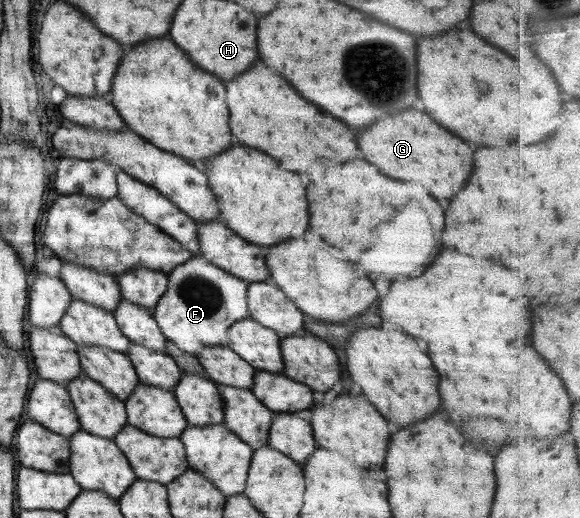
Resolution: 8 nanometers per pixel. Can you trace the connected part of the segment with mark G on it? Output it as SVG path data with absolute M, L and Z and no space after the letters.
M414 109L378 119L358 135L358 149L382 175L420 183L434 199L450 199L456 195L472 171L472 151L468 145L438 127L426 113Z

